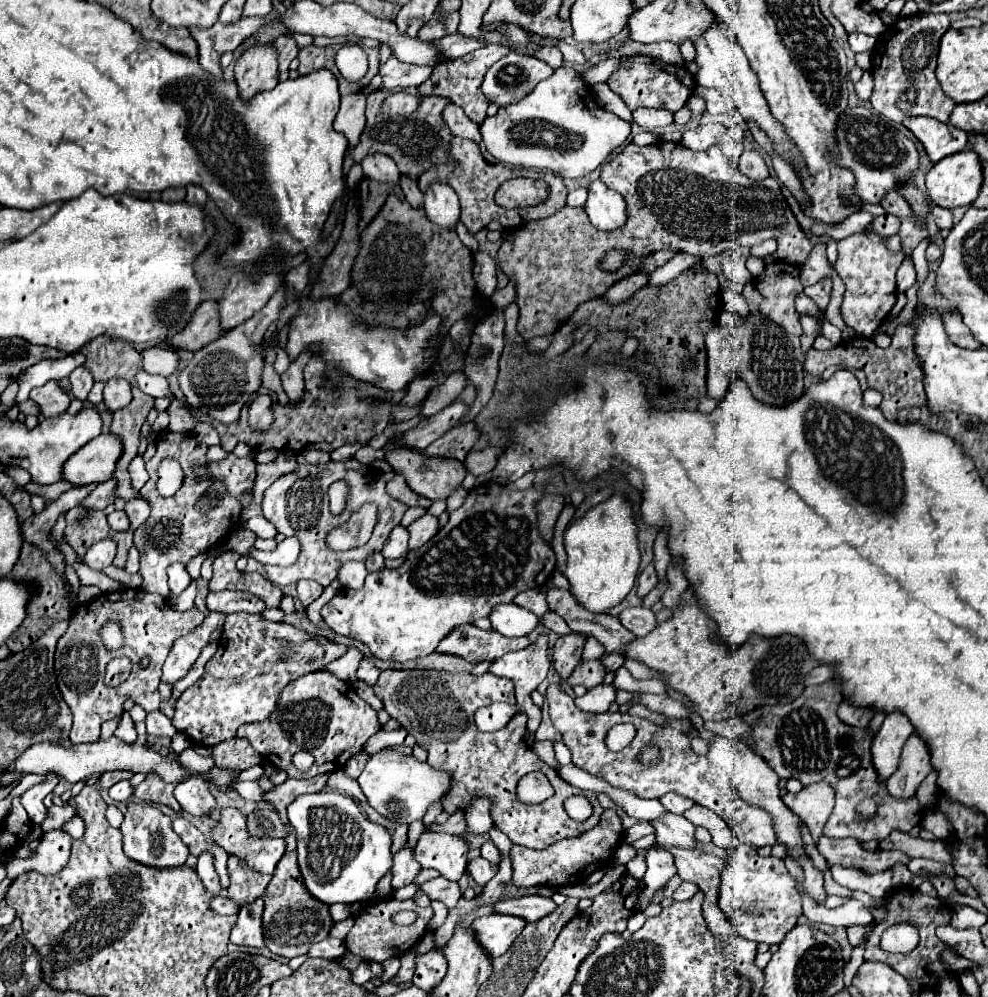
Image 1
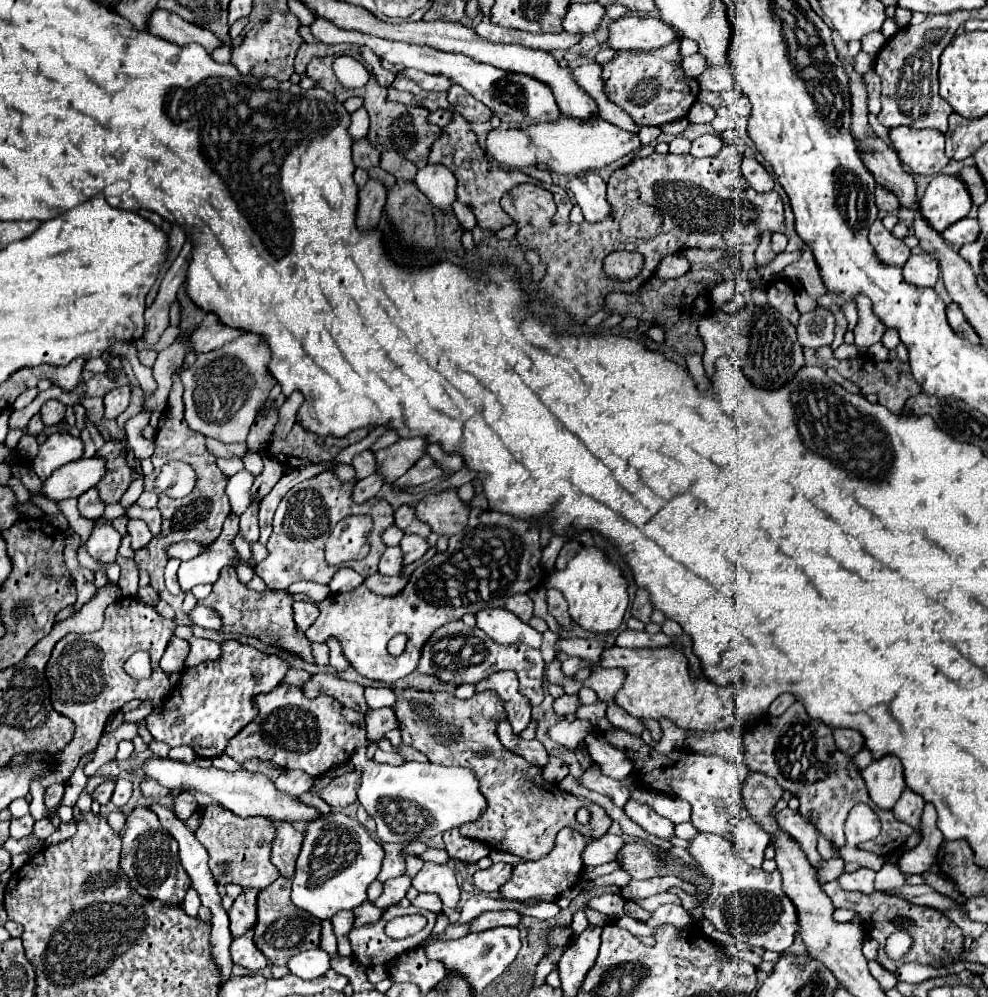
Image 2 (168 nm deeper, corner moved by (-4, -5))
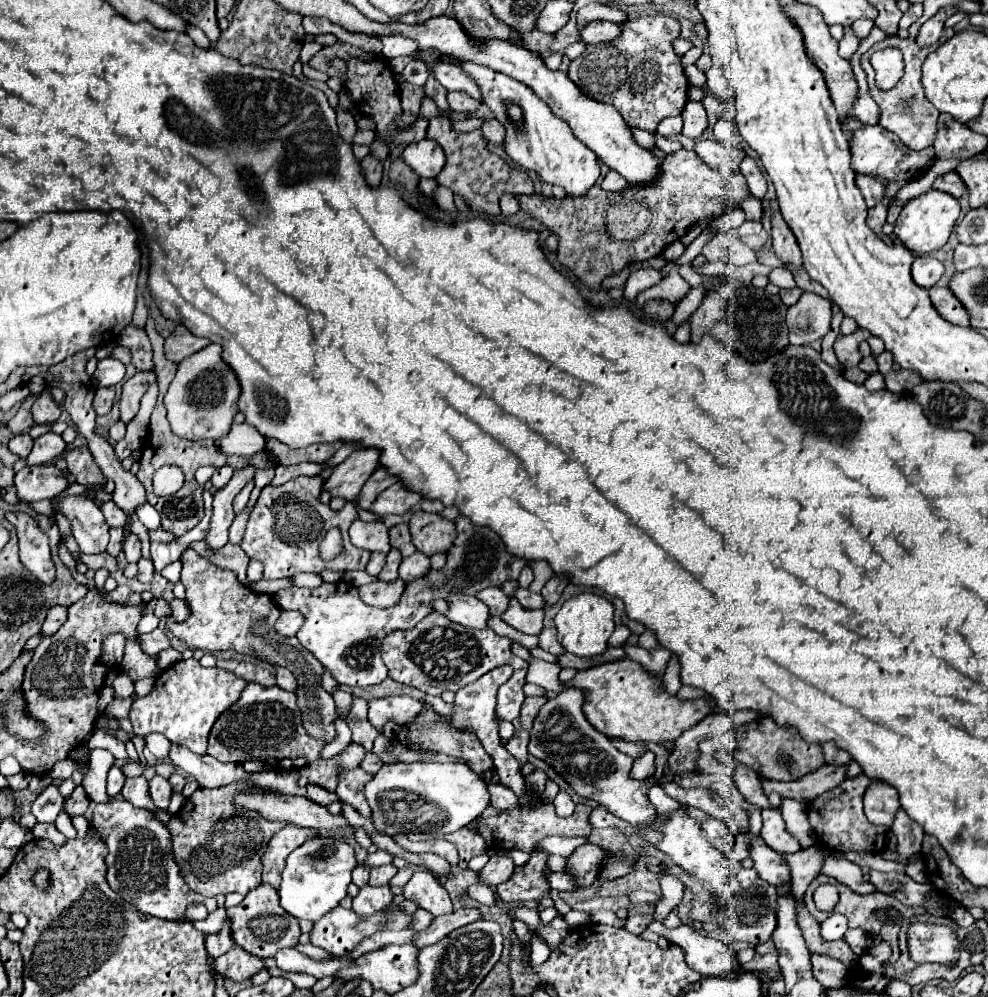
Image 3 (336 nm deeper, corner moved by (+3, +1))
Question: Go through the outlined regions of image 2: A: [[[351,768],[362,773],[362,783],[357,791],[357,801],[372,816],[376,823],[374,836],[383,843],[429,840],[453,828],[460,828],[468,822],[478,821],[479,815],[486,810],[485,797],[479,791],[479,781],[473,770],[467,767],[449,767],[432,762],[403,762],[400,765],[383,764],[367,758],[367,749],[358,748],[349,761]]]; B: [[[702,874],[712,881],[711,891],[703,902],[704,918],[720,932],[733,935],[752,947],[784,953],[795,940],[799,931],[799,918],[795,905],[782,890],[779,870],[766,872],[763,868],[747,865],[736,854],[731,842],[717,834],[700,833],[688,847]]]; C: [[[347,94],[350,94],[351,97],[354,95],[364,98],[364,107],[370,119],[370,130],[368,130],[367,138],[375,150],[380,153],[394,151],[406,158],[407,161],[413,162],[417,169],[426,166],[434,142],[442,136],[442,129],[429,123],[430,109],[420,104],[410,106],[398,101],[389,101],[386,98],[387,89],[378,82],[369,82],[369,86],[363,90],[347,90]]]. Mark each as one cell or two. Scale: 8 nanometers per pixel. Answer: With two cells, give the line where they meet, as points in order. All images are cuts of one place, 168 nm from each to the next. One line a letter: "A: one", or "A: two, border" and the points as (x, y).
A: one
B: one
C: one

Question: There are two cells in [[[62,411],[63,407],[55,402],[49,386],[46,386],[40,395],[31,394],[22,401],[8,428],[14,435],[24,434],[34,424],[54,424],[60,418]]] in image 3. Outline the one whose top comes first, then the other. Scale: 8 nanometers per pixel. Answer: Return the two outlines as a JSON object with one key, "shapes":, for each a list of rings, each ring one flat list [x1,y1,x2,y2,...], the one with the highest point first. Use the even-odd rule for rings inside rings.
{"shapes":[[[46,386,45,390,38,395,38,399,35,400,31,413,34,423,37,424,54,424,60,418,63,407,55,402,52,394,49,390,49,386]],[[31,394,22,401,18,412,15,414,16,416,14,416,8,424,8,428,12,434,20,435,27,433,31,426,35,424,31,409,36,399,38,399,38,395]]]}

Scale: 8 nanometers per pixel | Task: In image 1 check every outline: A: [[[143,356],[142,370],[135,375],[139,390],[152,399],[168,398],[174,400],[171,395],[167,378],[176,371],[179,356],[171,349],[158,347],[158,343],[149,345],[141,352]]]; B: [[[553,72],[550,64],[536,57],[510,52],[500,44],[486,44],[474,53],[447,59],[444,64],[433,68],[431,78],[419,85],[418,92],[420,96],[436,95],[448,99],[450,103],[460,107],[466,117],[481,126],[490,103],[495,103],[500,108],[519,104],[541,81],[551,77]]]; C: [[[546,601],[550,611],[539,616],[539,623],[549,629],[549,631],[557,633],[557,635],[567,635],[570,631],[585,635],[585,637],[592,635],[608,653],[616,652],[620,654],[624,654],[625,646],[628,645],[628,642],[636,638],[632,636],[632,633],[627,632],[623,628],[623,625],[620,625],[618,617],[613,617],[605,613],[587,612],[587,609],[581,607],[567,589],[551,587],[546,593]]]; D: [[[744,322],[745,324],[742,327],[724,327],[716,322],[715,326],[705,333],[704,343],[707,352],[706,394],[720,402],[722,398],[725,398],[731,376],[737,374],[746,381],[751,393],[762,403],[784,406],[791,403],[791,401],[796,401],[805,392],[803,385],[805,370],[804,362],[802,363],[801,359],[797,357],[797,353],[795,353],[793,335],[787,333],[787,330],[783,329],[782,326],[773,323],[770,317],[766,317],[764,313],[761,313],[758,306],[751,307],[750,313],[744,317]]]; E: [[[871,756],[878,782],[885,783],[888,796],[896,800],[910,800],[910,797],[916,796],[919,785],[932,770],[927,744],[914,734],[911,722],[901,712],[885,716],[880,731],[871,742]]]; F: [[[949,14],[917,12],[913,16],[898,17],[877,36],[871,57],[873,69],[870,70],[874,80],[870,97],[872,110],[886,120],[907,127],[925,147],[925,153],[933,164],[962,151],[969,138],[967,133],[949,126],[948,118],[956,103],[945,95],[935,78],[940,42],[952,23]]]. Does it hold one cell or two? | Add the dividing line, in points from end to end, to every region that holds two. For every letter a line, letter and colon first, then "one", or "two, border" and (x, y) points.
A: two, border (142, 370), (161, 374), (166, 378)
B: two, border (509, 52), (494, 62), (486, 70), (482, 78), (482, 93), (490, 102)
C: two, border (550, 611), (556, 612), (570, 630)
D: one
E: two, border (913, 734), (902, 746), (898, 766), (885, 783)
F: two, border (902, 122), (907, 116), (923, 115), (947, 123)

